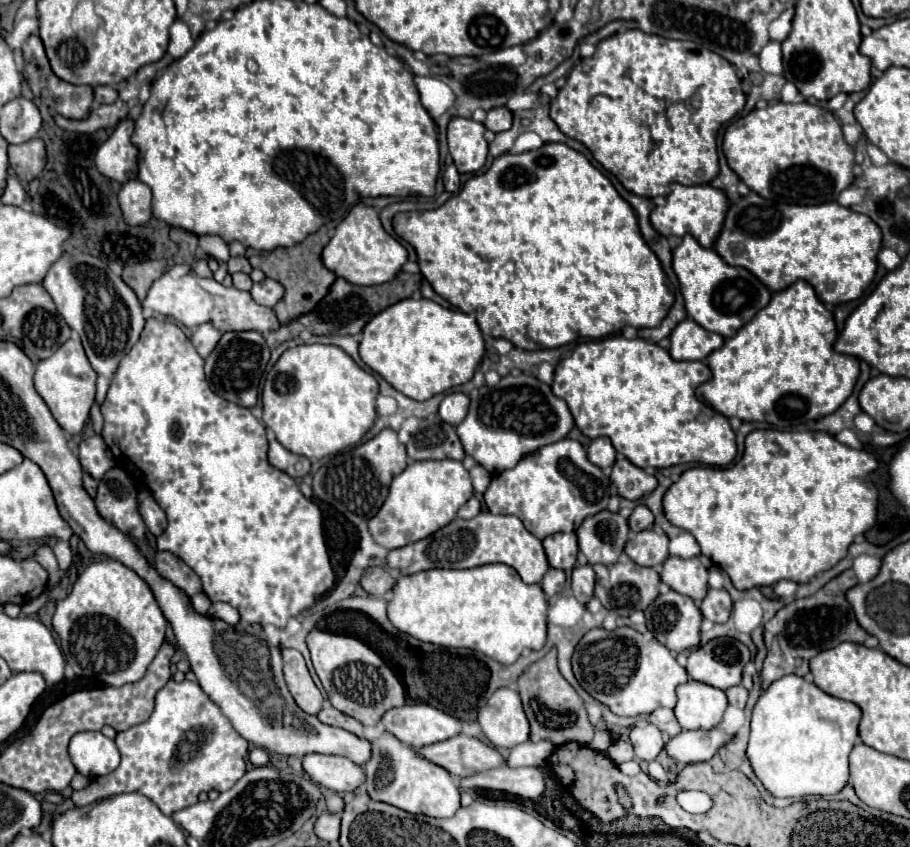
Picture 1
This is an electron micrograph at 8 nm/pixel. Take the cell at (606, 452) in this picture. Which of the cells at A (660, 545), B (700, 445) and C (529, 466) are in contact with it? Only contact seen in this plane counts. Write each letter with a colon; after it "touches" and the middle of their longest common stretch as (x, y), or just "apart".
A: apart
B: touches (610, 439)
C: touches (591, 461)

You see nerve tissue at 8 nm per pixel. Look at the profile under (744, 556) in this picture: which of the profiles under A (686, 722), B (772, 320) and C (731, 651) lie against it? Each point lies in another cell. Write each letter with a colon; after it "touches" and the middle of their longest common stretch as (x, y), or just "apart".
A: apart
B: touches (788, 430)
C: apart

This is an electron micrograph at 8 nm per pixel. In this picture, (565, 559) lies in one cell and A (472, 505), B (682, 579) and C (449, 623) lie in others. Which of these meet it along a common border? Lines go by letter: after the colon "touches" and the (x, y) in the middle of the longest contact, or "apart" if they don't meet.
A: apart
B: apart
C: apart

